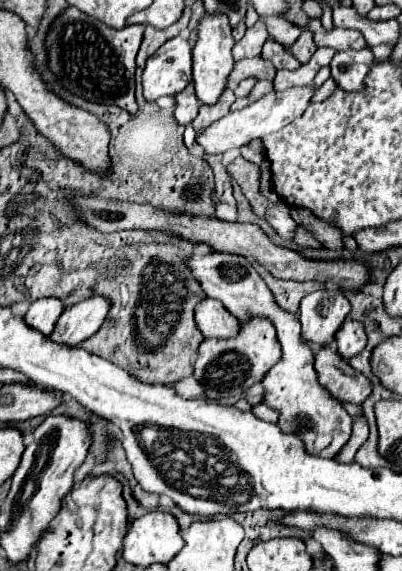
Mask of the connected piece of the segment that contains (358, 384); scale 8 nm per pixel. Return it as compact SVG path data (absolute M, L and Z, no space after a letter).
M329 344L315 352L315 370L321 384L339 402L353 402L359 406L371 394L371 382L361 372L353 370L349 362Z

